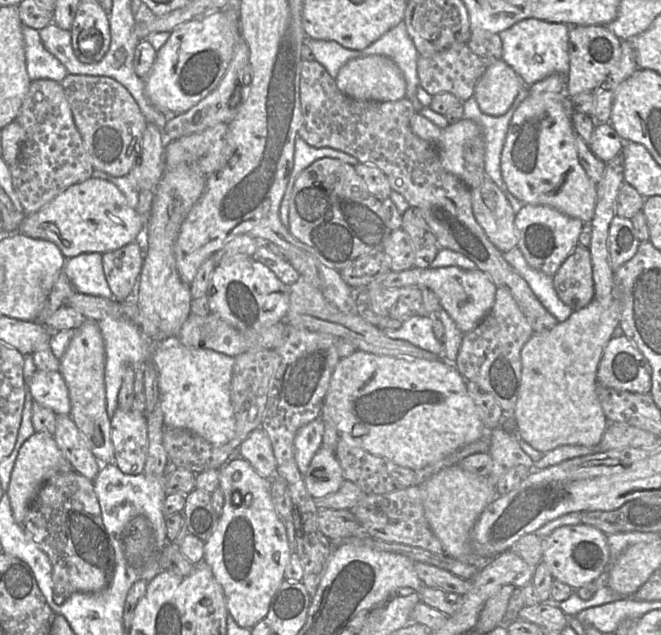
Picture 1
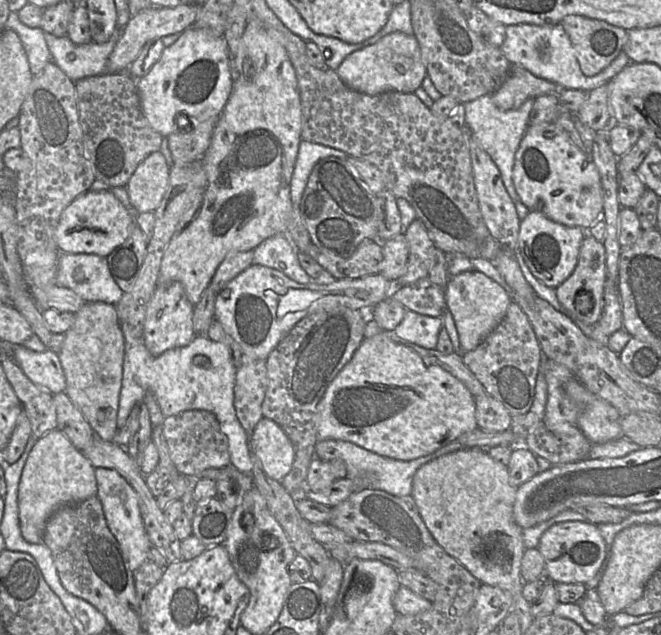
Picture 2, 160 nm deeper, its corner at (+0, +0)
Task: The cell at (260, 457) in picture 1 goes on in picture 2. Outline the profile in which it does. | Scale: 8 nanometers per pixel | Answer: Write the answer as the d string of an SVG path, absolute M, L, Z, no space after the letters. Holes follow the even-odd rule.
M265 417L250 435L250 449L265 473L277 481L290 472L295 460L295 449L286 433L275 421Z

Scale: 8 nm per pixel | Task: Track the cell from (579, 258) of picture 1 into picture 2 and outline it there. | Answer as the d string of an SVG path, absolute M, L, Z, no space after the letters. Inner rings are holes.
M586 231L577 265L572 274L558 287L556 296L559 303L570 313L572 319L585 326L598 324L604 307L604 286L607 280L606 250L602 242Z

